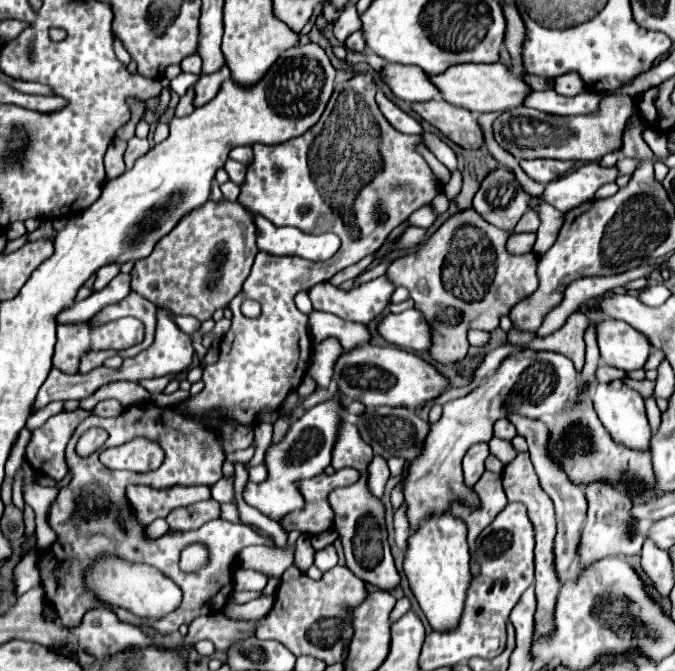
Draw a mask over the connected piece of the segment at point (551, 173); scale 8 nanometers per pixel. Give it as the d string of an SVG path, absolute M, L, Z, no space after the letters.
M522 159L520 167L526 175L538 183L550 183L564 173L568 173L576 163L574 161L558 161L558 159Z

